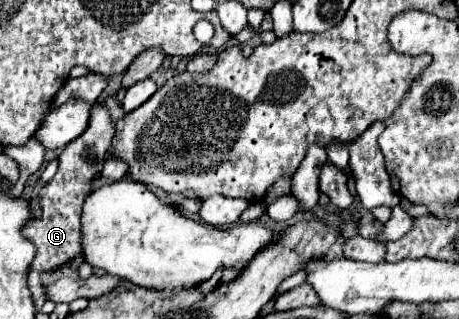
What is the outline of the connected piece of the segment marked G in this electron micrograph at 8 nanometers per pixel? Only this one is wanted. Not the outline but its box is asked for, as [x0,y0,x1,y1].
[23,103,113,273]

